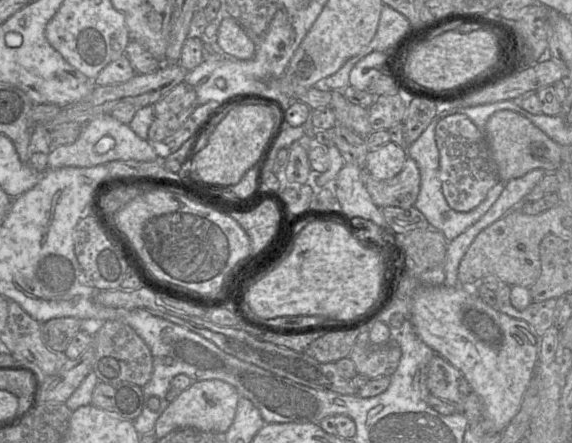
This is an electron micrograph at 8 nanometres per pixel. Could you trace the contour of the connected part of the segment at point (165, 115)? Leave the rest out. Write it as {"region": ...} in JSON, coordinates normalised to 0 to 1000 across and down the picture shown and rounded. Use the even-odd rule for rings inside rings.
{"region":[[[316,185],[267,237],[269,269],[287,275],[295,298],[311,293],[346,239],[341,199]]]}

